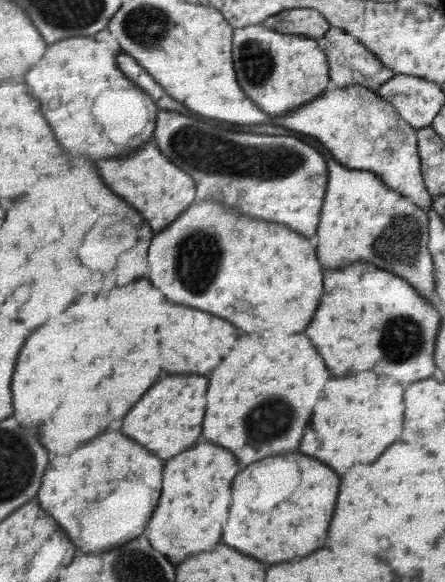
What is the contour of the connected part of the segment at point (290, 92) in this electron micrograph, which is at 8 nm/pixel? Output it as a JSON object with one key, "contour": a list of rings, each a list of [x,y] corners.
{"contour":[[[263,24],[234,29],[234,61],[243,90],[273,116],[298,110],[333,85],[330,62],[319,41],[302,35],[283,34]]]}

